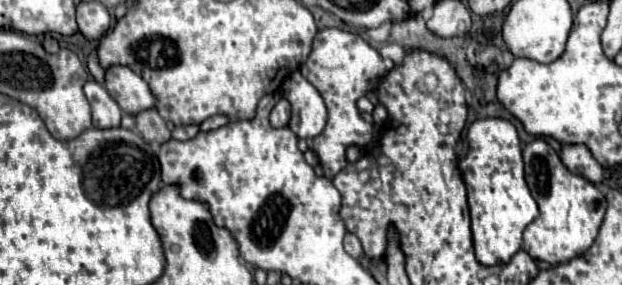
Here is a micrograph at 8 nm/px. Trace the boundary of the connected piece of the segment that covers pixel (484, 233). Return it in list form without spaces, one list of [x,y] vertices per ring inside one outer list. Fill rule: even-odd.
[[[503,118],[475,120],[465,134],[459,170],[467,188],[475,256],[485,266],[507,264],[521,250],[521,234],[539,214],[525,178],[523,158],[515,126]]]

